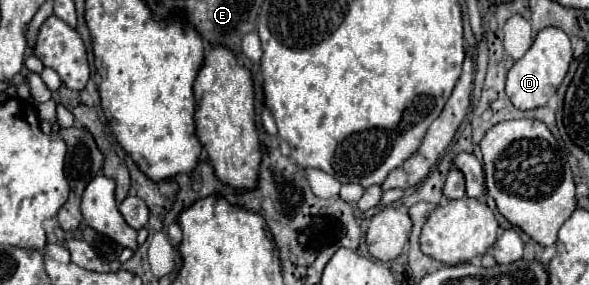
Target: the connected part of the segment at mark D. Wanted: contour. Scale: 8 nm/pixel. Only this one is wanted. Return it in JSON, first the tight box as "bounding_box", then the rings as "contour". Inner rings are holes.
{"bounding_box":[507,28,573,110],"contour":[[[543,28],[535,42],[531,44],[531,48],[525,52],[525,56],[521,60],[517,60],[511,68],[511,72],[507,74],[507,96],[513,102],[515,108],[519,110],[533,110],[533,108],[541,108],[549,102],[551,94],[557,92],[557,88],[561,86],[567,70],[569,70],[569,62],[573,58],[573,50],[571,50],[571,42],[569,36],[561,30],[561,28]]]}

